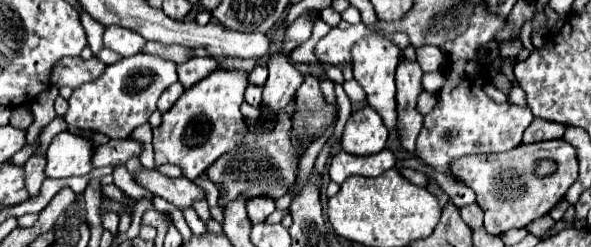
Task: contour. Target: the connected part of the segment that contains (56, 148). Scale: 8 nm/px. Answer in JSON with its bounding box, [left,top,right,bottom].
[46,131,94,177]

